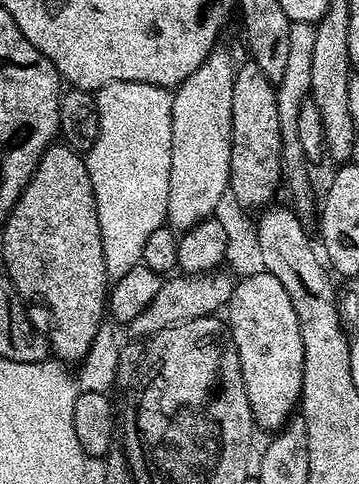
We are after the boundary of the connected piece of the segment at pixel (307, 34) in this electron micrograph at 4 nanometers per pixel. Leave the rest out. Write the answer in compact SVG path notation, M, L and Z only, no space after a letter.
M296 20L289 30L289 55L285 65L285 75L275 89L277 98L277 122L281 134L281 166L285 188L291 191L295 199L293 211L301 218L307 218L311 212L311 203L316 203L317 194L311 190L311 172L305 149L301 146L301 133L297 130L297 118L301 118L301 106L310 97L311 83L309 77L313 71L313 45L315 41L314 23Z

